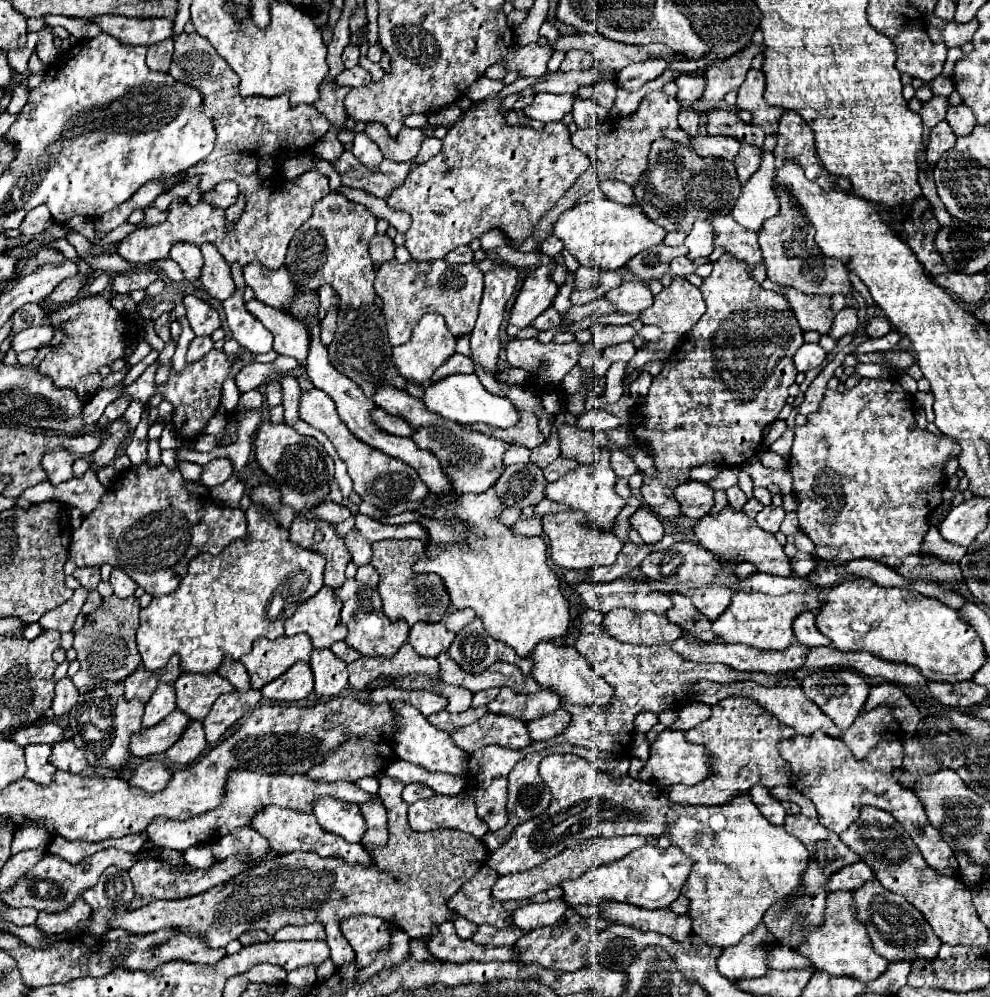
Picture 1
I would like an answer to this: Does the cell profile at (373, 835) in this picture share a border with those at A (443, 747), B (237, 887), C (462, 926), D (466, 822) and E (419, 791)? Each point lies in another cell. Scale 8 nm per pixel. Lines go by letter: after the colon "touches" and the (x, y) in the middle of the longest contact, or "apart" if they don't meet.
A: apart
B: touches (387, 824)
C: apart
D: apart
E: apart

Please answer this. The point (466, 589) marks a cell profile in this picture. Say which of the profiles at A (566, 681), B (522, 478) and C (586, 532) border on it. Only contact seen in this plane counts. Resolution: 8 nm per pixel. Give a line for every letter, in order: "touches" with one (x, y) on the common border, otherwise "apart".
A: touches (539, 644)
B: touches (498, 497)
C: touches (547, 549)

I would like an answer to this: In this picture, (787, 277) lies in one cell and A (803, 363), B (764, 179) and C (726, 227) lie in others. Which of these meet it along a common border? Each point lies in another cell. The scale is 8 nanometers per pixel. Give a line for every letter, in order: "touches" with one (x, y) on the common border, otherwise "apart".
A: apart
B: touches (779, 208)
C: touches (759, 247)

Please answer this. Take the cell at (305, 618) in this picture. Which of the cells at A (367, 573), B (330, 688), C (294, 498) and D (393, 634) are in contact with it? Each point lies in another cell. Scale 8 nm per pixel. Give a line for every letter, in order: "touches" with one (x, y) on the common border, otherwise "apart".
A: apart
B: touches (321, 648)
C: apart
D: touches (340, 614)

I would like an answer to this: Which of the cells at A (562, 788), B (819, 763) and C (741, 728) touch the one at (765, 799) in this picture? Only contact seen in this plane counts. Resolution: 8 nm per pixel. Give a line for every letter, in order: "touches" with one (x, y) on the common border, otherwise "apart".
A: touches (761, 811)
B: apart
C: touches (761, 785)

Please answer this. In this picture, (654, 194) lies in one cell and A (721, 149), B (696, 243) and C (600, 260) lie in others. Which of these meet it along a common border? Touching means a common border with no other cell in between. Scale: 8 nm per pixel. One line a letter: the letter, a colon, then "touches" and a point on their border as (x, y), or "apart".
A: touches (710, 156)
B: touches (696, 221)
C: touches (651, 219)

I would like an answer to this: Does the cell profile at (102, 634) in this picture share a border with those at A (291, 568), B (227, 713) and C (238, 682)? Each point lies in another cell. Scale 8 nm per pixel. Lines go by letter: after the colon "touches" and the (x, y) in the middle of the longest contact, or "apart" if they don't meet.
A: touches (135, 640)
B: apart
C: apart

